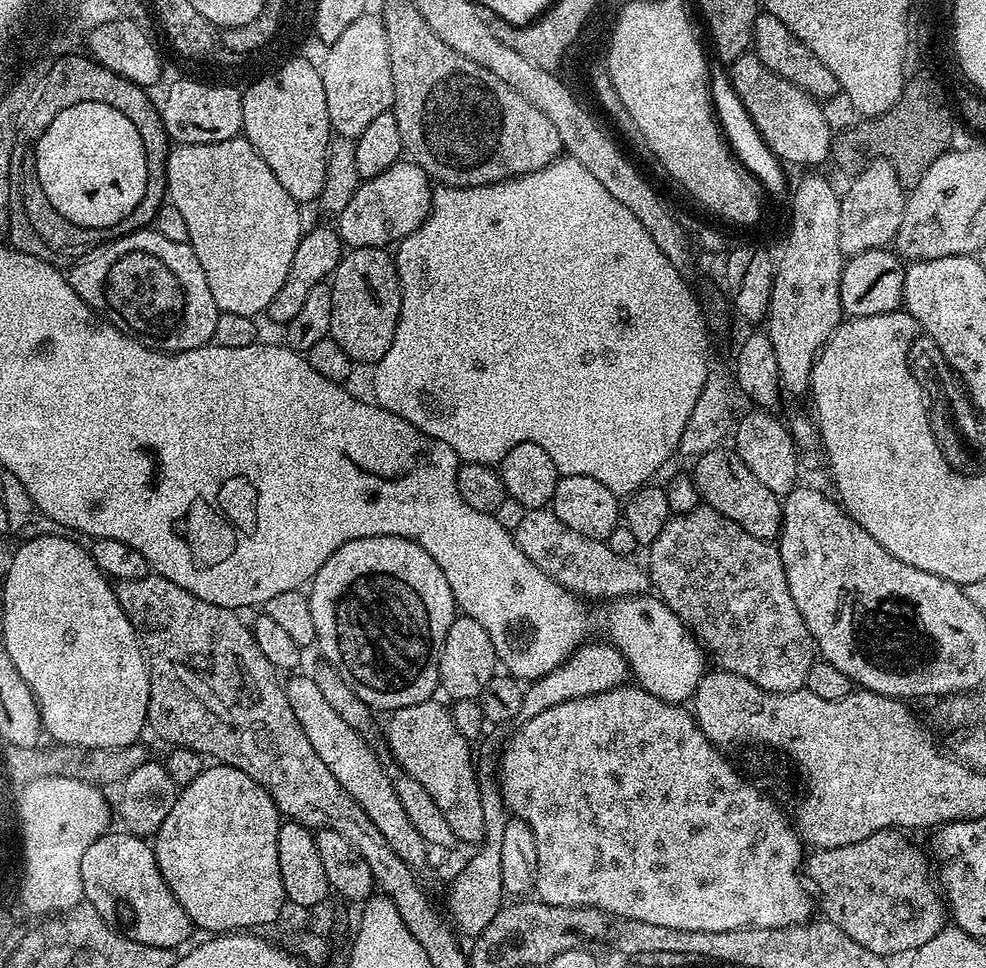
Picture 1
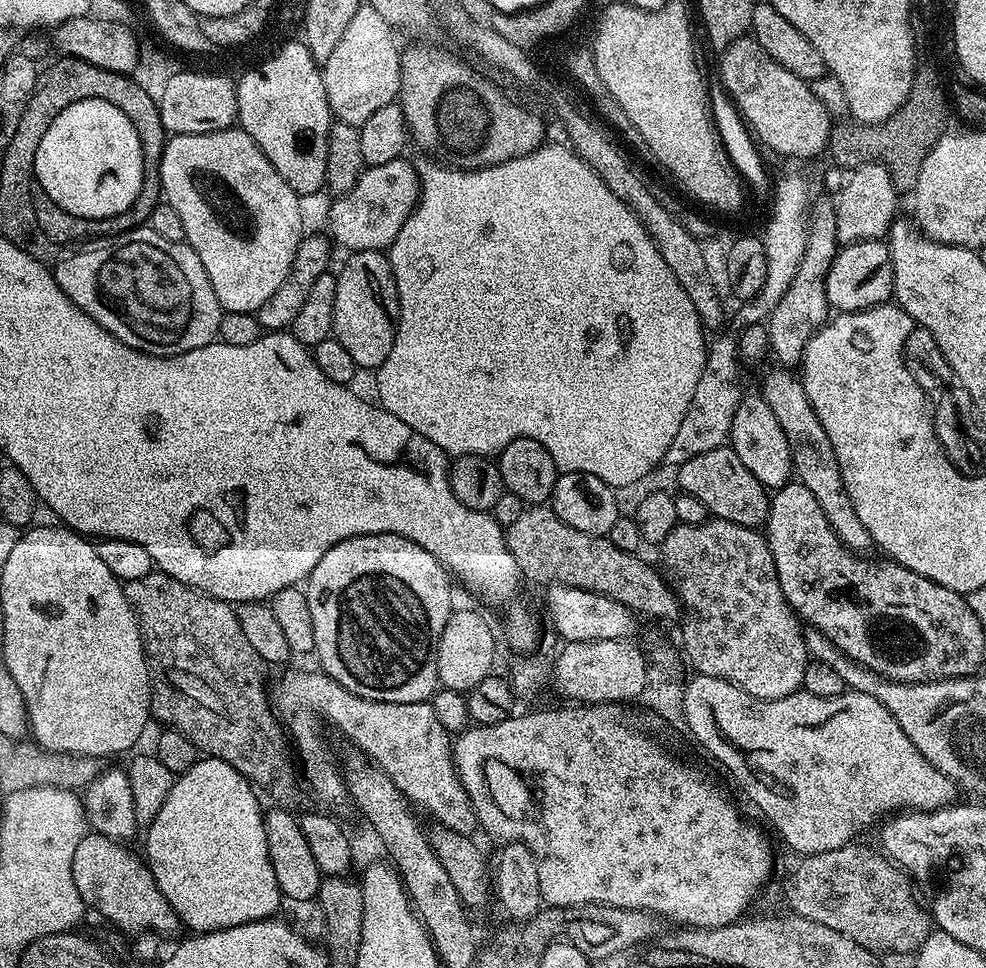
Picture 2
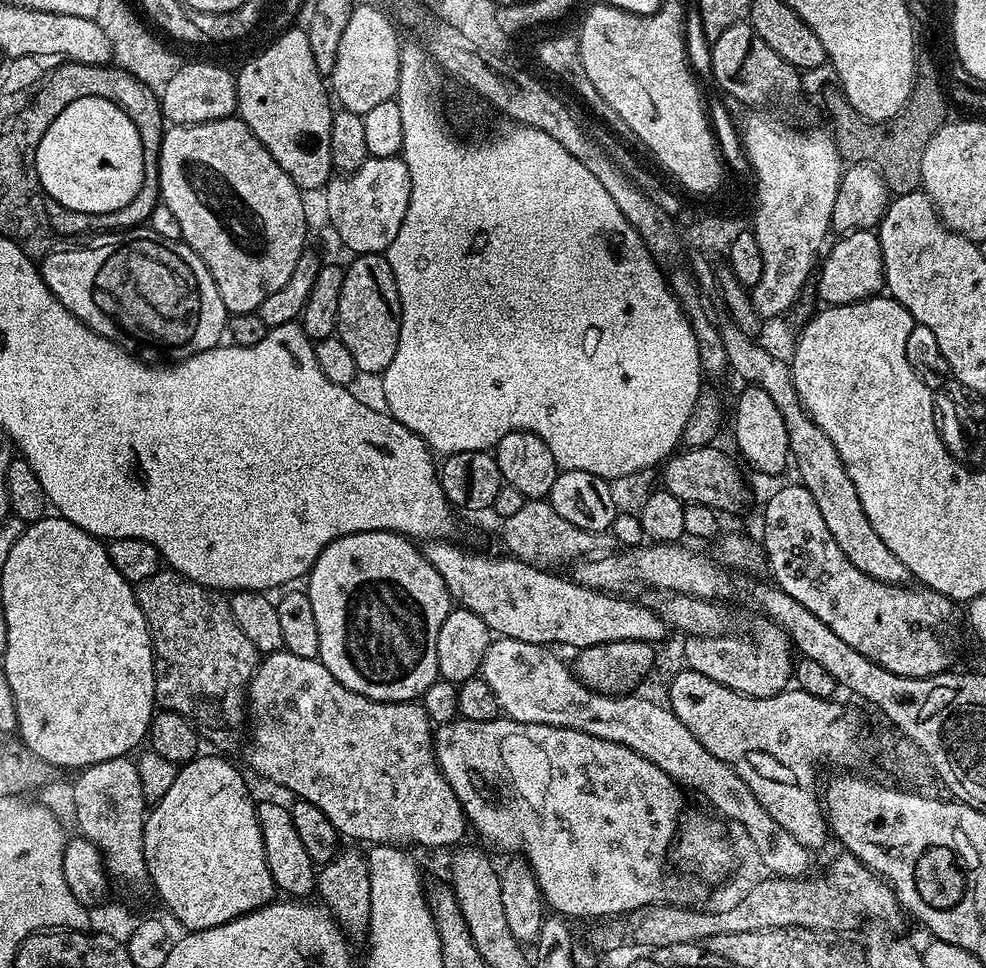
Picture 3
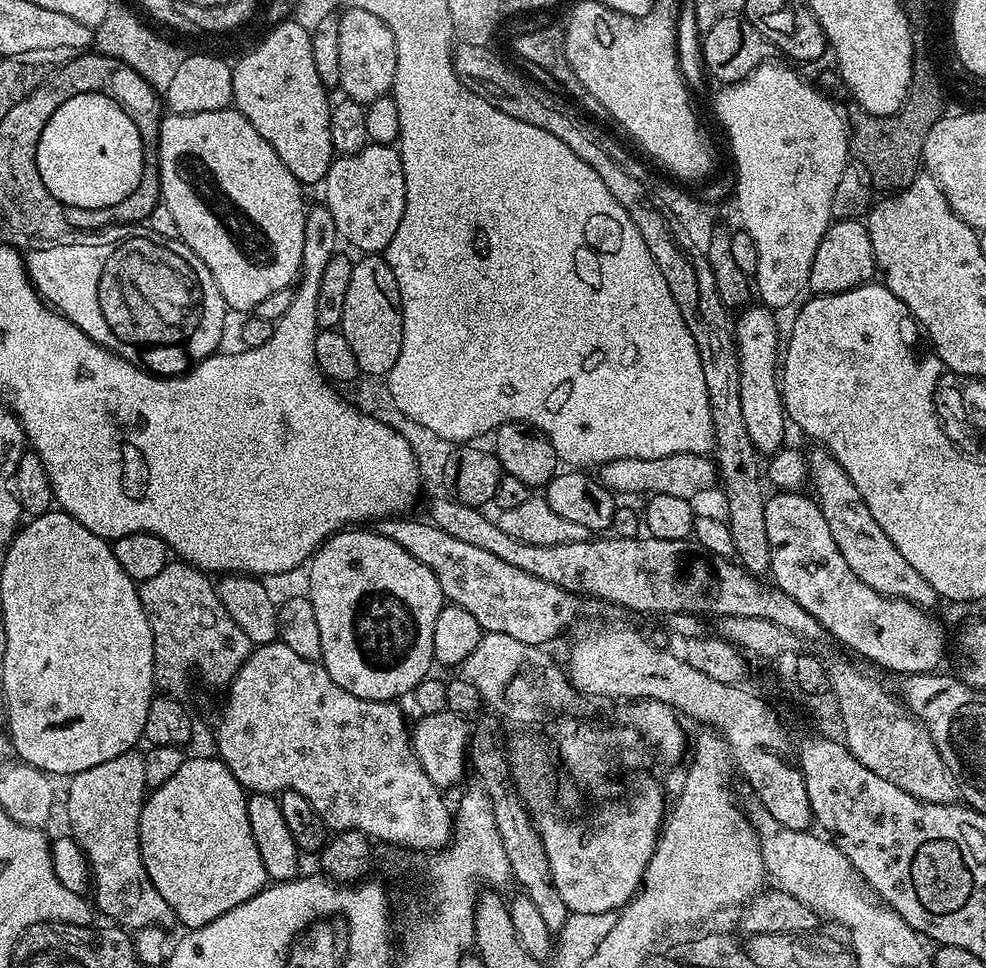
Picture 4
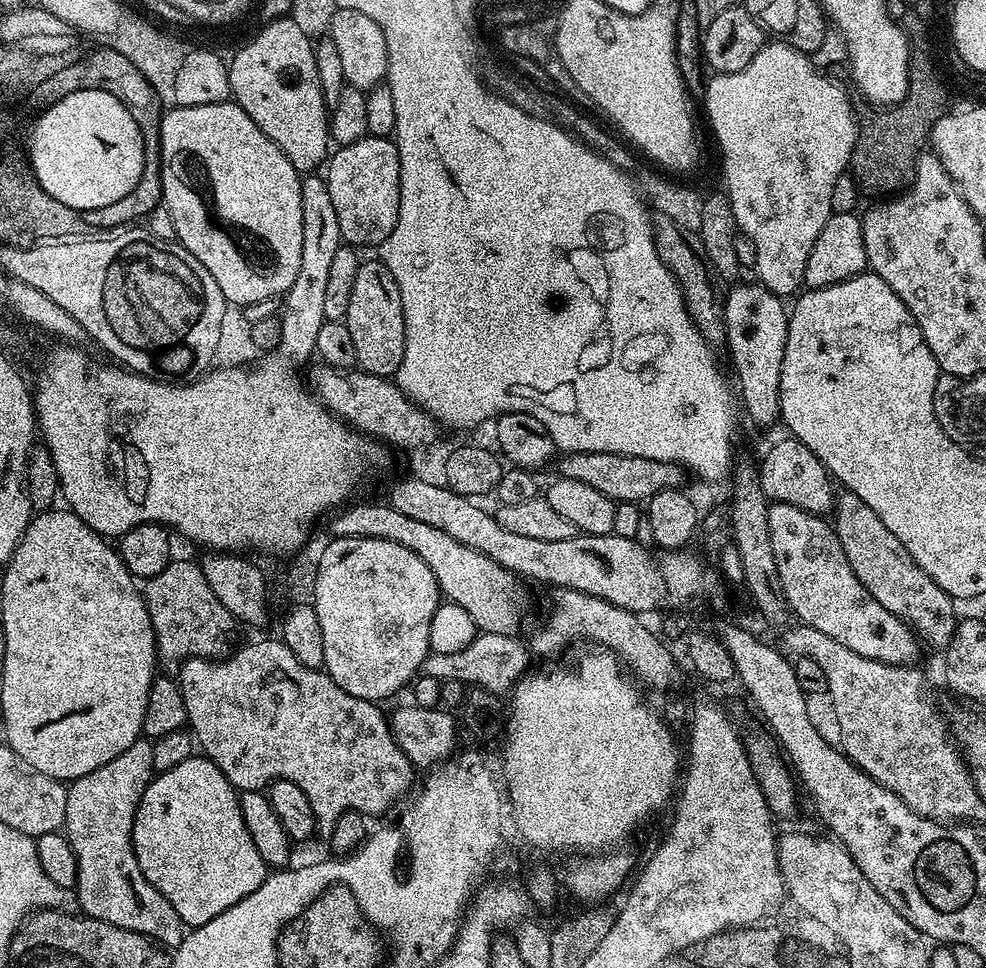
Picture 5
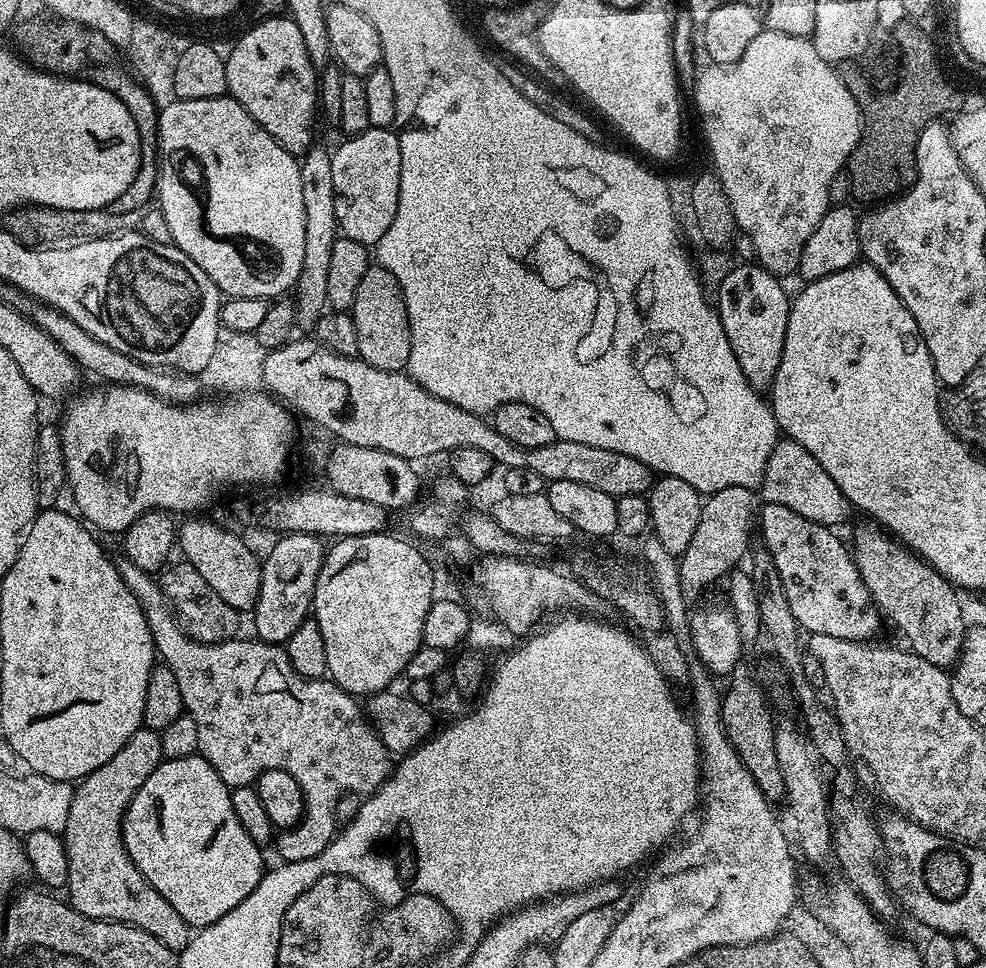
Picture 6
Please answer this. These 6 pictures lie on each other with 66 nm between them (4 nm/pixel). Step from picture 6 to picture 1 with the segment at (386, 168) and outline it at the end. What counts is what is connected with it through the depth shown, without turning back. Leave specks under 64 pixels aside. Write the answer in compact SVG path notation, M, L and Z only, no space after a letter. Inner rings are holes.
M411 158L396 160L390 170L382 170L382 174L359 184L354 198L338 215L340 239L349 249L387 249L399 244L427 222L432 213L433 191L433 181L422 165L415 164Z

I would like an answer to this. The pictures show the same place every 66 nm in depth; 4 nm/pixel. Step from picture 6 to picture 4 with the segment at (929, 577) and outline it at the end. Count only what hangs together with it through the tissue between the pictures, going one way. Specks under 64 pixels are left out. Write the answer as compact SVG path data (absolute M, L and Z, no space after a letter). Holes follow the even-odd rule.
M816 446L813 449L806 456L807 479L810 486L812 484L814 499L822 510L822 518L826 518L826 526L830 526L830 535L834 537L842 558L846 558L846 566L850 566L850 570L854 570L854 574L858 574L858 578L862 578L862 582L866 582L866 586L878 594L905 600L925 610L935 609L938 597L934 586L930 586L930 582L926 582L926 578L922 578L922 574L918 574L918 570L914 570L906 558L902 558L898 546L890 542L886 530L874 522L870 506L866 506L862 494L858 494L858 486L850 482L846 470L842 470L827 448Z

